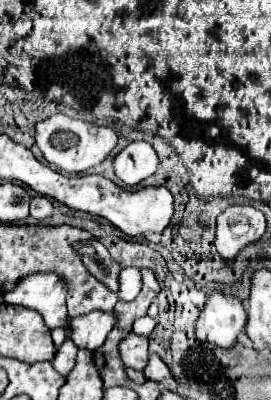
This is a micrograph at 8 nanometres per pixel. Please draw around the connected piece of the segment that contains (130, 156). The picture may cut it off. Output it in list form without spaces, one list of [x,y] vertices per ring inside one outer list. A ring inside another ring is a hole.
[[[129,141],[113,159],[115,175],[127,187],[133,187],[143,179],[151,177],[157,165],[159,165],[159,157],[147,141]]]

